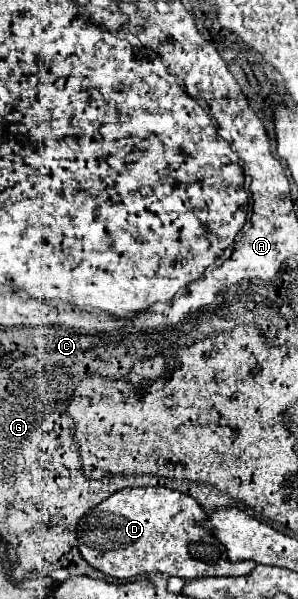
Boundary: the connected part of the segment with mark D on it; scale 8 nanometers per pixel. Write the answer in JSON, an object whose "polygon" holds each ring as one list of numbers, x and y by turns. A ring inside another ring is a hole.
{"polygon":[[136,487,136,489,122,489,100,505,96,505,86,517,84,523,78,525,78,549,82,557,104,575,116,579,132,579,144,573,166,573,170,577,180,577,186,581,200,579,200,577,238,577,246,575,254,569,254,561,230,563,226,557,226,549,214,537,214,533,198,523,206,521,206,513,196,499,184,495,180,491,172,491,166,487]]}

